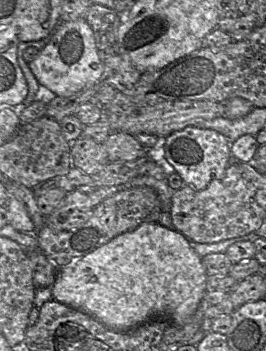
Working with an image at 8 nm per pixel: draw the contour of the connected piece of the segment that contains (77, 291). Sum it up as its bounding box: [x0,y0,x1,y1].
[51,222,207,331]

